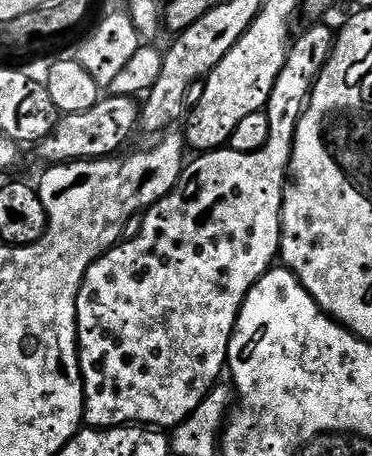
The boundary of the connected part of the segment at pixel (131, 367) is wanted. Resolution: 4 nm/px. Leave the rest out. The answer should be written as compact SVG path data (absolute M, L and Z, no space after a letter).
M317 21L309 27L301 36L292 40L289 56L275 81L275 89L271 91L268 112L271 121L271 137L267 139L267 145L255 153L239 153L228 149L206 151L198 154L197 159L190 158L185 164L185 170L181 172L179 181L167 197L163 197L154 207L144 212L145 220L139 237L125 239L120 245L112 247L106 255L101 255L87 269L83 277L83 285L79 289L79 301L77 302L77 356L81 362L81 376L83 377L83 389L85 390L85 417L84 426L89 429L108 429L111 427L128 427L130 425L144 425L154 429L172 429L178 427L183 420L193 415L195 409L199 409L202 401L209 396L209 390L218 386L217 379L226 370L229 361L229 346L233 330L237 324L237 318L245 304L247 293L257 284L259 277L268 273L270 267L278 262L281 249L281 206L287 186L289 175L289 162L293 156L295 145L295 129L299 125L299 117L309 104L309 94L313 91L315 81L319 73L327 65L327 61L333 52L335 42L334 28L324 27L324 22Z

